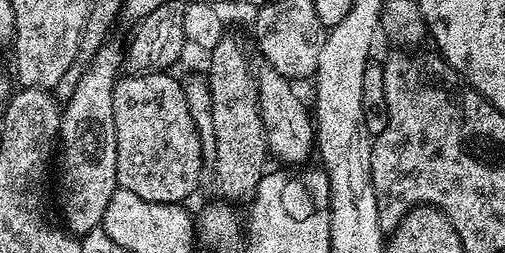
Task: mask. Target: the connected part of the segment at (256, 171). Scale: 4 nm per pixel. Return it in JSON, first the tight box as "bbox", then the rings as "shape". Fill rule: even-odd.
{"bbox":[206,34,268,202],"shape":[[[227,34],[220,38],[220,42],[216,42],[216,46],[209,49],[210,65],[206,68],[206,80],[210,83],[210,124],[214,127],[214,176],[218,179],[218,192],[223,201],[235,202],[234,200],[249,201],[253,197],[254,192],[258,188],[259,182],[262,180],[264,173],[267,171],[268,165],[268,149],[266,146],[266,131],[264,130],[264,122],[260,118],[260,106],[258,105],[258,81],[256,79],[255,69],[250,69],[250,60],[246,57],[246,52],[242,49],[242,44],[233,34]]]}

